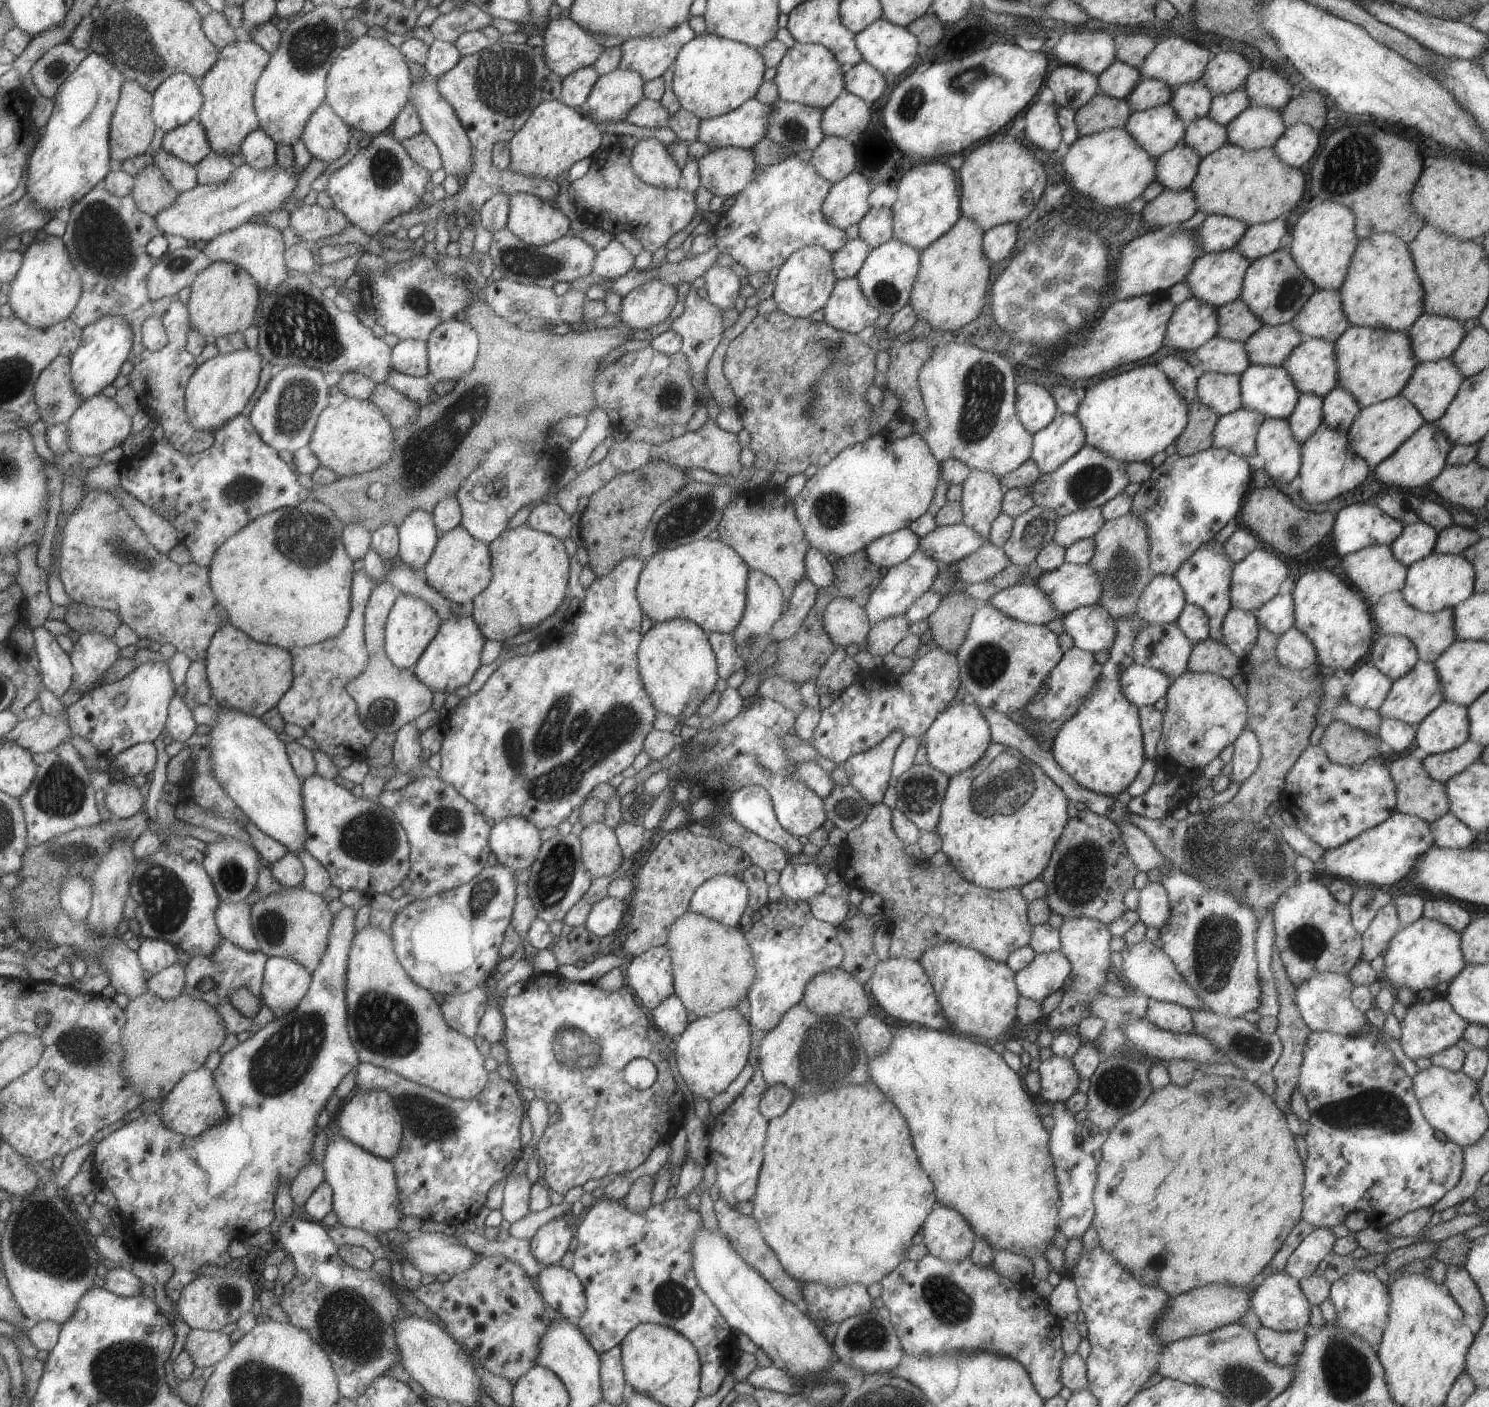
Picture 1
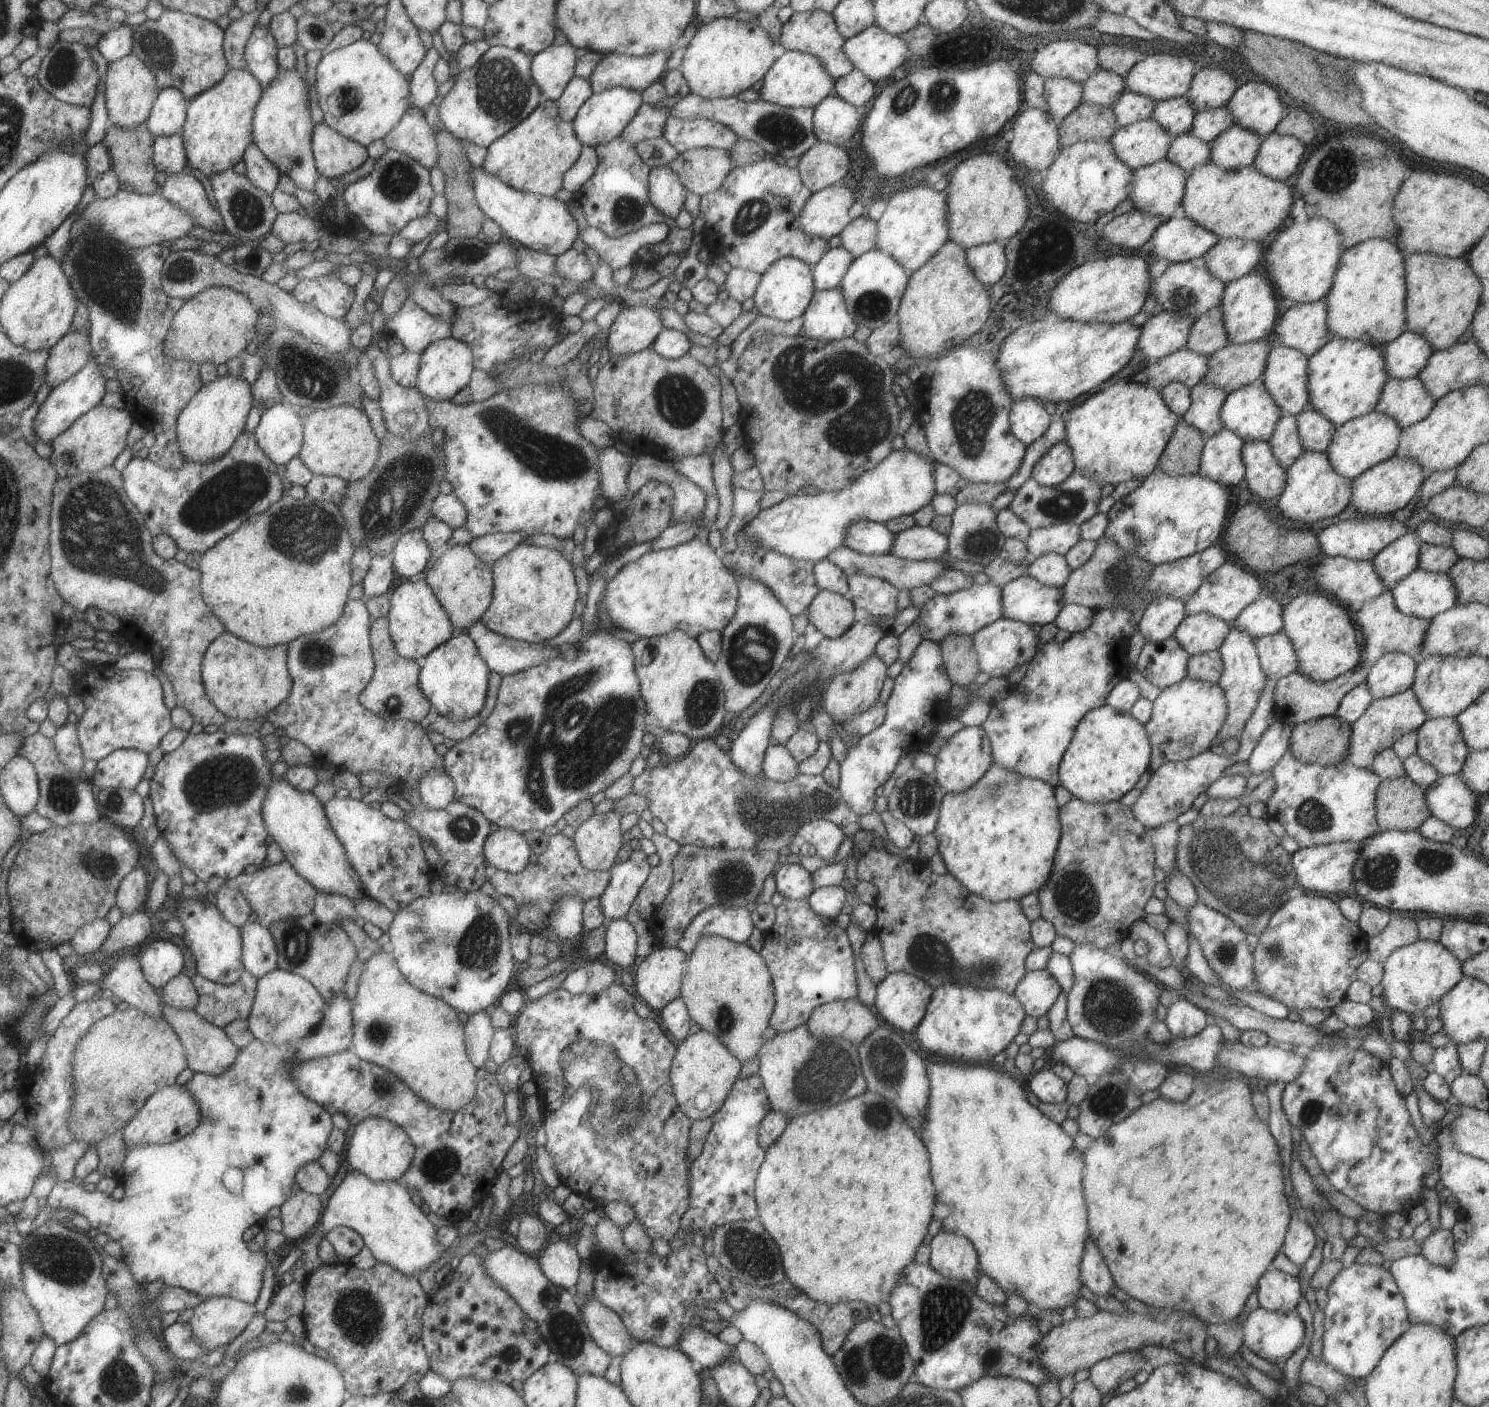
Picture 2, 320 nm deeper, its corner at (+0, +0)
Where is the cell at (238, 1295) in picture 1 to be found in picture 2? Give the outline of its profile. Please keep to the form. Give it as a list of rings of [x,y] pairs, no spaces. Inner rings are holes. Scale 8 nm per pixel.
[[[209,1297],[190,1318],[194,1336],[213,1352],[227,1347],[256,1314],[253,1303],[231,1297]]]

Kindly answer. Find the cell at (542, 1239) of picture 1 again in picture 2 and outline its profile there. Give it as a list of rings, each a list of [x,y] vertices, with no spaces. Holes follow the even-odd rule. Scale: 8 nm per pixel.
[[[553,1236],[553,1242],[547,1243],[537,1256],[541,1272],[555,1286],[575,1292],[579,1276],[581,1259],[566,1238]]]

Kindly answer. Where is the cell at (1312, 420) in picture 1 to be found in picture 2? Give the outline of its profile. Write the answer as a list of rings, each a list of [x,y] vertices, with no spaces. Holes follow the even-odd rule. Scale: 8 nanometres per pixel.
[[[1283,413],[1276,422],[1272,438],[1268,440],[1268,443],[1276,462],[1284,471],[1287,470],[1304,450],[1296,429],[1296,418]]]

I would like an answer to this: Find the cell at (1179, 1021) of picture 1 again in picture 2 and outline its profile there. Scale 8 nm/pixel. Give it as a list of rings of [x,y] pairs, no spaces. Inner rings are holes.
[[[1186,997],[1179,998],[1166,1009],[1164,1024],[1175,1039],[1198,1035],[1207,1026],[1204,1010]]]

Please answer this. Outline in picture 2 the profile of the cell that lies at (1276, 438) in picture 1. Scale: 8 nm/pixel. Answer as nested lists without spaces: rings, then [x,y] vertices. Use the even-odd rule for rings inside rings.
[[[1247,441],[1241,447],[1246,488],[1263,500],[1279,496],[1286,474],[1272,455],[1268,441]]]

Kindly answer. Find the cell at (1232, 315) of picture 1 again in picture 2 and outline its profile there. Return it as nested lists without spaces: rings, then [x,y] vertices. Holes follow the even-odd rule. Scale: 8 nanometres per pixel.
[[[1213,307],[1193,320],[1185,349],[1207,357],[1213,351],[1228,344],[1228,334],[1222,321],[1222,310]]]

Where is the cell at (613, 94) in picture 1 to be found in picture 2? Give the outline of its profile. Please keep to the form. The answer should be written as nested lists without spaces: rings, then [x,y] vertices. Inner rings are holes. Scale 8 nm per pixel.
[[[613,87],[597,94],[592,93],[579,107],[572,120],[574,135],[582,146],[595,148],[597,145],[605,144],[620,136],[623,127],[633,118],[641,103],[639,92],[623,87]]]

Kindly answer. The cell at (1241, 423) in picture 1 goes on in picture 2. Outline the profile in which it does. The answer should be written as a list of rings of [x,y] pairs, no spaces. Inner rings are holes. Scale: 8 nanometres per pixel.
[[[1223,427],[1212,437],[1204,439],[1198,474],[1218,482],[1230,490],[1244,478],[1241,460],[1243,441],[1234,432]]]

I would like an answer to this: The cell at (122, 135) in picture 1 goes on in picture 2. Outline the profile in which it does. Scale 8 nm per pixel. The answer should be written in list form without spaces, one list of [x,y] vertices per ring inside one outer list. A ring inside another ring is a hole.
[[[131,52],[110,63],[106,76],[105,97],[109,114],[108,123],[130,129],[147,123],[161,89],[155,73],[143,62],[143,59]]]

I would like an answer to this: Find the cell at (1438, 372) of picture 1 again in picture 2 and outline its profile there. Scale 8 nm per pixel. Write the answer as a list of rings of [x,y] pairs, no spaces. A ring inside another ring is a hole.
[[[1417,377],[1406,379],[1387,379],[1382,386],[1379,400],[1373,408],[1376,413],[1392,418],[1400,429],[1411,426],[1420,420],[1433,408],[1435,401],[1428,395],[1423,388],[1423,383]]]

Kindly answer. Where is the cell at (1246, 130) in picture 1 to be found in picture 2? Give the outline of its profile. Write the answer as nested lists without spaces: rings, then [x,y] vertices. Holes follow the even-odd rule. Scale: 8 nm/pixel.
[[[1232,125],[1208,142],[1209,162],[1228,171],[1251,165],[1261,140],[1253,132]]]

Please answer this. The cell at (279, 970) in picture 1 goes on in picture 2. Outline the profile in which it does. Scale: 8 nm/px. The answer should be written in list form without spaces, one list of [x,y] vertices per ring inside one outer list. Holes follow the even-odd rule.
[[[279,968],[257,979],[257,994],[246,1018],[255,1039],[279,1045],[307,1036],[321,1022],[326,1002],[308,980]]]

